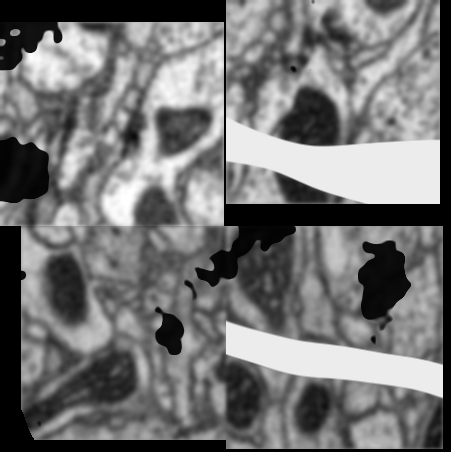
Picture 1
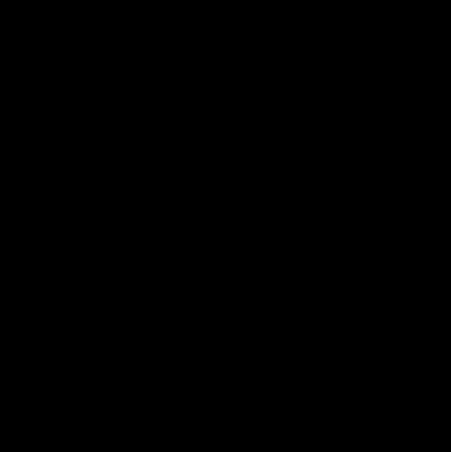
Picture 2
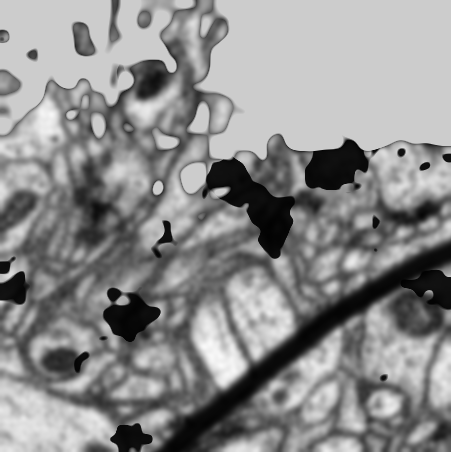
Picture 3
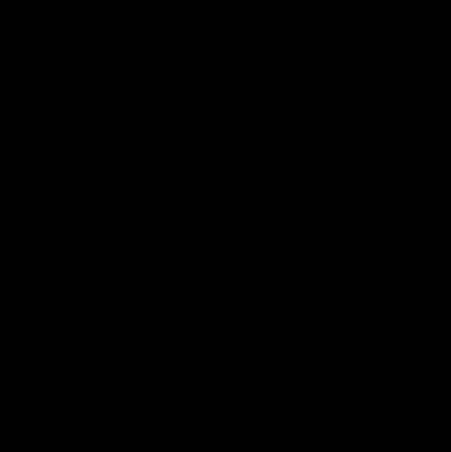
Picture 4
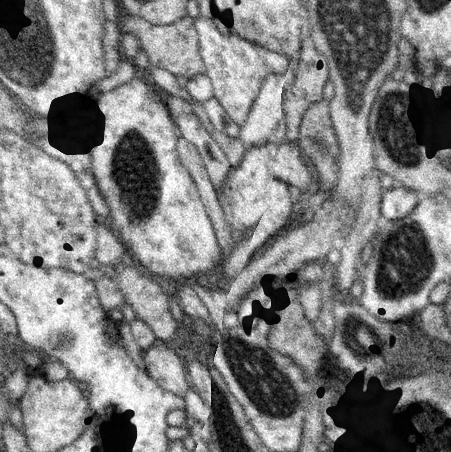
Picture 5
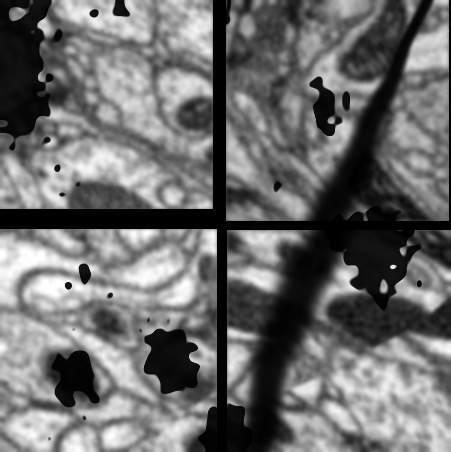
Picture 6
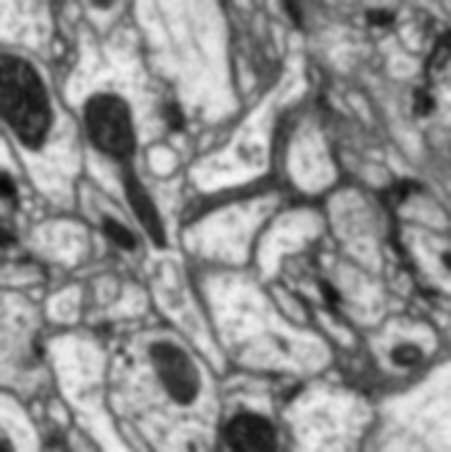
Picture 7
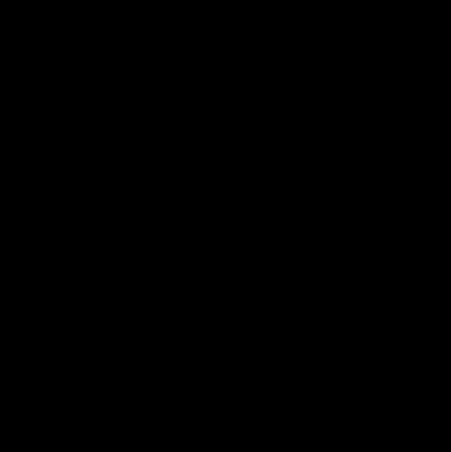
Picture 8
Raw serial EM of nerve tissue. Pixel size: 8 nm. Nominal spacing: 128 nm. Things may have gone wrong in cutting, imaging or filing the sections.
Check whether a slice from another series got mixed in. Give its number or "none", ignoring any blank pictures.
none

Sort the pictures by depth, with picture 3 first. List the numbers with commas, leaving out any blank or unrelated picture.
3, 7, 5, 1, 6

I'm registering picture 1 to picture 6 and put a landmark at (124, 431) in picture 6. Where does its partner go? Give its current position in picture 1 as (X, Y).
(336, 315)

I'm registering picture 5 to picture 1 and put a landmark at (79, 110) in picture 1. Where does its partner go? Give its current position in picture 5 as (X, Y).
(170, 308)

